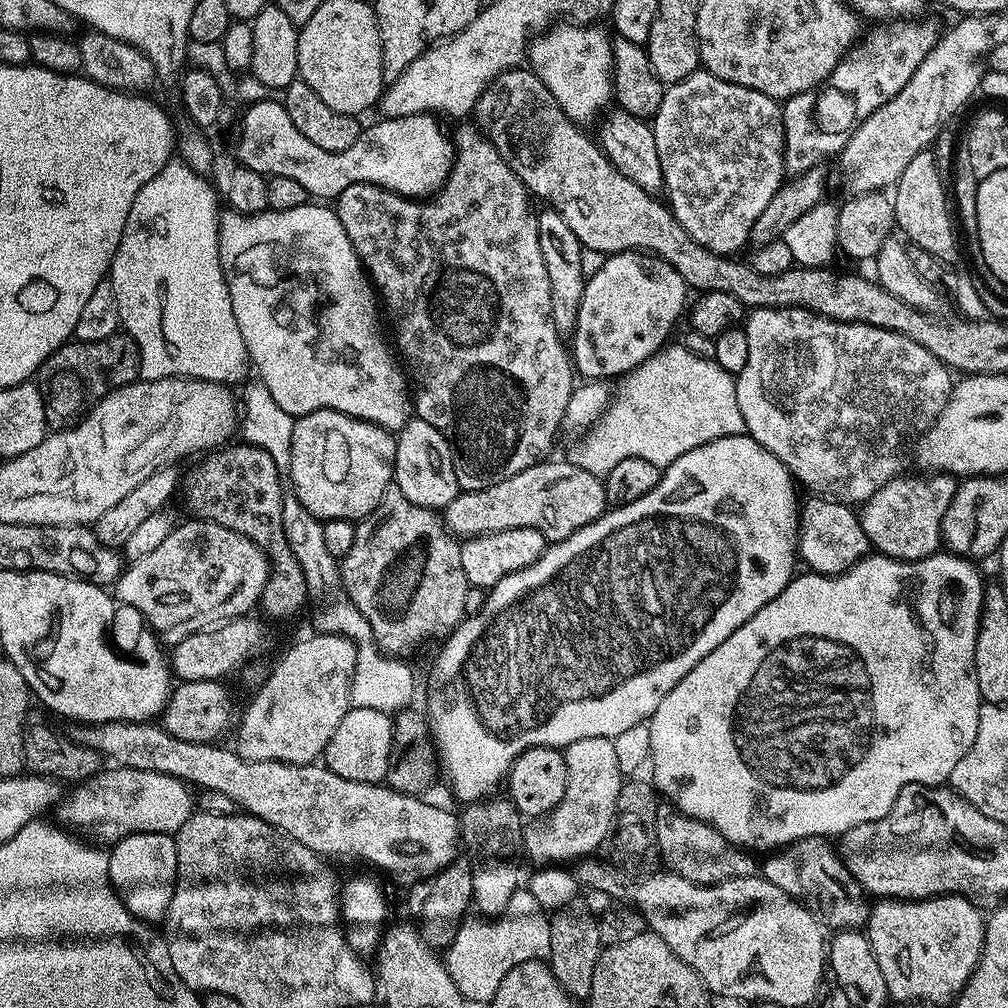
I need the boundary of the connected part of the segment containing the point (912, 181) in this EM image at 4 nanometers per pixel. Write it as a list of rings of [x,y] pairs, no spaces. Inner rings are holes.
[[[932,150],[919,152],[914,154],[914,158],[910,158],[910,166],[902,170],[894,185],[892,205],[896,215],[895,227],[899,231],[901,228],[905,232],[903,235],[912,244],[922,246],[922,250],[934,254],[934,258],[938,258],[943,264],[955,265],[955,260],[960,256],[960,248],[956,245],[958,228],[950,207],[949,189],[946,187],[946,180],[940,177],[940,168],[936,165],[936,156]]]

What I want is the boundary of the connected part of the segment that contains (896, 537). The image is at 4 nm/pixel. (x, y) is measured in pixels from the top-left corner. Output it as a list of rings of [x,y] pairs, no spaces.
[[[948,474],[904,475],[897,475],[895,480],[886,482],[886,486],[863,501],[858,515],[869,545],[879,555],[895,560],[921,560],[936,555],[941,547],[942,518],[946,518],[946,509],[950,506],[950,498],[954,498],[957,481]]]

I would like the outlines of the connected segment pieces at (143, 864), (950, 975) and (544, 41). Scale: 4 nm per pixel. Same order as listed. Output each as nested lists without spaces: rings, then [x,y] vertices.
[[[169,833],[130,834],[116,841],[107,853],[108,876],[130,914],[145,922],[163,921],[176,889],[176,841]]]
[[[933,896],[927,900],[884,898],[871,905],[866,935],[872,943],[888,995],[896,1000],[925,1000],[944,1004],[960,995],[984,949],[985,917],[962,896]]]
[[[560,22],[557,28],[549,27],[547,30],[541,31],[540,36],[531,41],[526,49],[526,60],[531,71],[535,72],[536,77],[546,86],[546,90],[550,90],[550,94],[554,94],[554,98],[558,102],[558,106],[562,106],[562,110],[574,123],[584,126],[587,120],[592,120],[604,107],[614,100],[612,90],[612,40],[600,28],[592,28],[596,26],[585,26],[580,22]]]

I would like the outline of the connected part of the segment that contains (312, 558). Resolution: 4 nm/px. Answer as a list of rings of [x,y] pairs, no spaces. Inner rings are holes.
[[[295,498],[285,499],[284,529],[286,540],[294,550],[294,556],[306,574],[310,612],[312,608],[312,624],[317,633],[325,636],[344,636],[356,647],[356,661],[350,686],[350,704],[353,708],[378,710],[394,714],[413,703],[412,695],[416,692],[416,680],[412,677],[412,668],[400,658],[382,654],[376,645],[374,634],[370,630],[370,622],[362,618],[358,606],[350,602],[340,583],[340,564],[326,550],[326,537],[322,534],[322,523],[310,510],[306,510]]]

